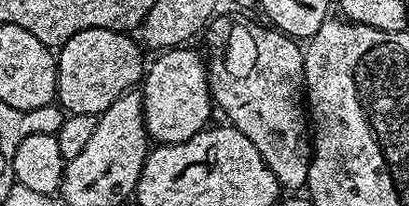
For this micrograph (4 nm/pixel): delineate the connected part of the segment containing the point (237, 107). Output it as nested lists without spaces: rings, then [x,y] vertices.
[[[234,23],[226,31],[226,40],[218,43],[208,55],[210,98],[228,113],[230,126],[236,128],[260,153],[272,169],[279,188],[305,188],[310,168],[311,144],[308,142],[308,119],[304,114],[304,76],[302,73],[303,48],[288,35],[273,26],[261,27],[258,23]]]

